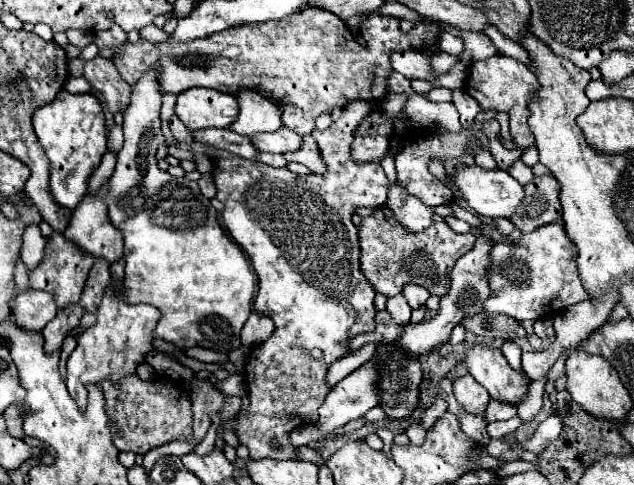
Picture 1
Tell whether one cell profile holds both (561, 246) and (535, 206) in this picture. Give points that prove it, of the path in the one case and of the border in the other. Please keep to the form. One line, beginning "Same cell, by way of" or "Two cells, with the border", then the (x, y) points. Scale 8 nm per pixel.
Two cells, with the border (523, 233), (528, 234), (531, 233), (533, 230), (546, 226), (547, 224), (552, 224), (553, 222), (559, 221)

